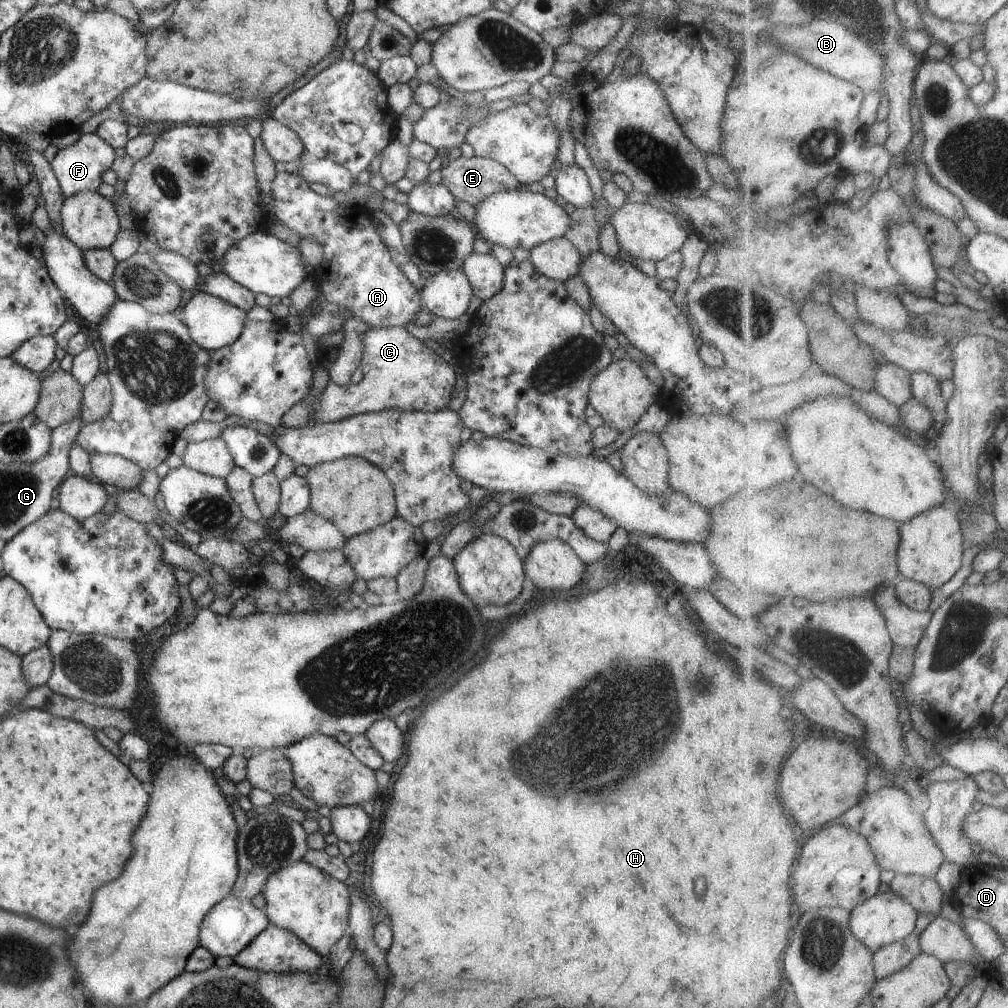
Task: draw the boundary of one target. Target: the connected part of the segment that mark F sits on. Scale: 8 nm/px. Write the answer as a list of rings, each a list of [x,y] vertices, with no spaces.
[[[86,133],[68,148],[59,150],[50,162],[50,168],[54,171],[60,186],[60,192],[64,198],[70,198],[80,192],[96,192],[102,184],[102,173],[111,168],[114,159],[117,157],[112,148],[103,138],[96,136],[96,133]]]

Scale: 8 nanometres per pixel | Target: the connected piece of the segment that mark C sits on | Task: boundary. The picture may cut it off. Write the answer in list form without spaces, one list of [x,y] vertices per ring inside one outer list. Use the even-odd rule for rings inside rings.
[[[405,327],[374,328],[362,333],[364,377],[357,384],[338,385],[328,381],[313,406],[317,424],[338,422],[358,413],[383,410],[436,412],[448,408],[456,382],[456,373],[433,349],[416,339]]]

